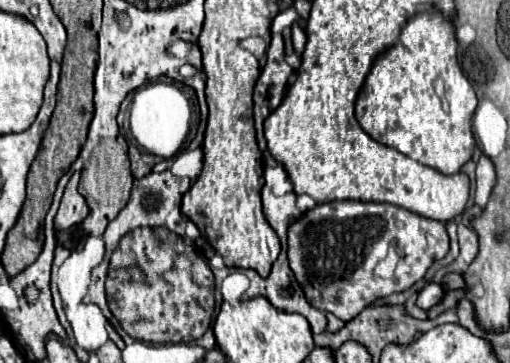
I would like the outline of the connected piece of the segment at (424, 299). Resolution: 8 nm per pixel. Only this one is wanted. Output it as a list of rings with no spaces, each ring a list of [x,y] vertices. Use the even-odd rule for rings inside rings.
[[[430,282],[422,288],[422,292],[418,294],[418,300],[416,300],[416,306],[422,308],[422,310],[428,310],[432,306],[436,306],[444,296],[444,284],[440,282]]]

